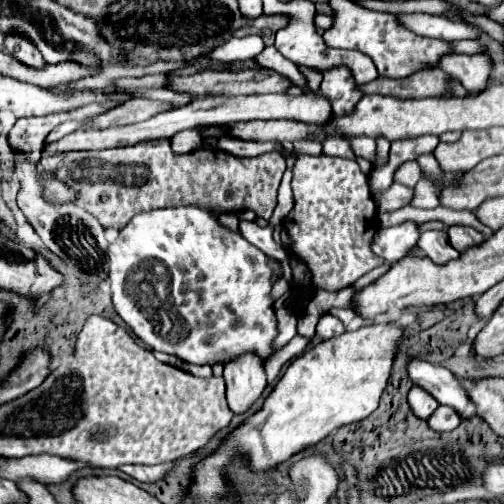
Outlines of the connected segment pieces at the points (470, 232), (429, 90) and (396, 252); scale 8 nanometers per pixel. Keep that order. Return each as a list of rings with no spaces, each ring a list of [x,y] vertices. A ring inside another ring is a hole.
[[[452,225],[452,227],[448,227],[448,237],[450,237],[450,245],[458,253],[464,253],[466,249],[476,247],[476,245],[480,245],[484,241],[482,233],[478,233],[472,227],[466,227],[466,225]]]
[[[424,69],[416,71],[404,79],[388,79],[382,77],[368,87],[360,87],[364,93],[384,93],[398,99],[422,99],[422,97],[440,97],[442,93],[450,91],[448,75],[440,69]]]
[[[404,221],[400,225],[380,229],[376,233],[376,243],[372,243],[372,251],[376,251],[376,255],[384,257],[392,265],[394,261],[402,259],[408,249],[416,247],[416,241],[420,237],[418,227],[420,225],[416,221]]]

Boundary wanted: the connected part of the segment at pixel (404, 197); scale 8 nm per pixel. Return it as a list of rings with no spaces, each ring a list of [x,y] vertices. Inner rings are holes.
[[[392,183],[392,187],[386,193],[374,195],[374,199],[376,199],[376,205],[378,205],[380,213],[384,213],[384,211],[390,213],[390,211],[396,211],[396,209],[410,203],[412,189],[408,189],[404,185],[398,185],[398,183]]]

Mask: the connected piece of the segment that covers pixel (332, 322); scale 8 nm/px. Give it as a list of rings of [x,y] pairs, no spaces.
[[[330,313],[322,315],[320,321],[318,321],[318,327],[316,327],[316,335],[318,335],[320,339],[338,337],[338,335],[342,335],[344,331],[346,331],[346,329],[344,329],[344,323],[342,323],[338,317],[330,315]]]

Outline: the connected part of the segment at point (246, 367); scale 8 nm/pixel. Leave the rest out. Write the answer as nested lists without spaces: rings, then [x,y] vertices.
[[[244,353],[224,365],[226,397],[234,413],[244,413],[266,389],[264,359],[256,353]]]

